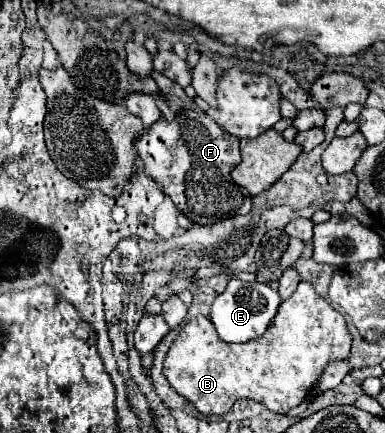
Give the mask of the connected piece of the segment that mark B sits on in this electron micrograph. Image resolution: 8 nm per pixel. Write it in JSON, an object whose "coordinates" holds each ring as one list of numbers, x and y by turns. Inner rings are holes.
{"coordinates":[[300,282,296,292,280,304,270,328,258,340,248,340,246,344,226,344,218,338,214,324,206,316,196,316,186,322,166,354,164,376,168,384,204,416,222,416,240,398,262,402,268,410,286,414,304,402,330,362,346,360,350,356,350,344,352,336,346,328,344,316,338,314,322,296,318,296,310,282]]}

